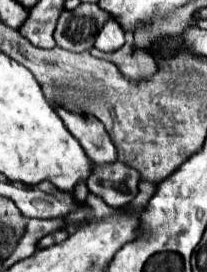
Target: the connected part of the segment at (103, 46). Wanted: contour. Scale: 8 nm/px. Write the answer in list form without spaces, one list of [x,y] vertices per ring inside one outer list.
[[[107,21],[101,33],[95,39],[95,47],[107,53],[113,53],[125,45],[125,31],[115,21]]]

